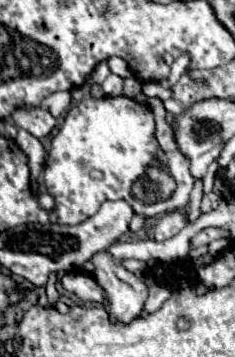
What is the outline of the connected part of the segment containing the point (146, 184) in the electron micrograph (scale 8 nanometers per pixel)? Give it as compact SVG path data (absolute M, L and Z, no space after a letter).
M85 97L81 103L75 103L67 111L45 163L45 187L55 199L55 209L49 213L49 219L53 223L79 225L87 217L93 217L103 201L115 199L129 201L133 205L133 211L145 215L147 219L173 209L183 209L189 203L189 191L195 181L189 173L189 161L181 151L163 153L153 133L155 119L151 109L129 97Z

